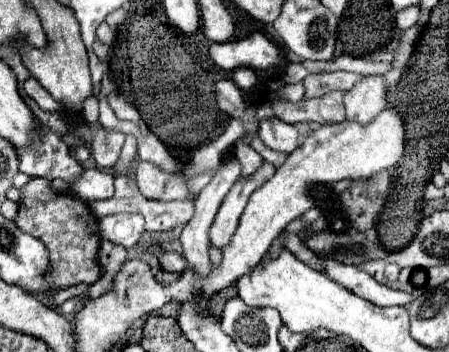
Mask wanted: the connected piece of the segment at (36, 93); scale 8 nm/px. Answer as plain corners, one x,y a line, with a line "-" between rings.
34,77
26,79
24,91
26,91
26,95
32,97
32,99
38,103
38,107
44,109
44,111
60,111
60,107
62,107
60,103
54,101
54,97
52,97
52,95
50,95

